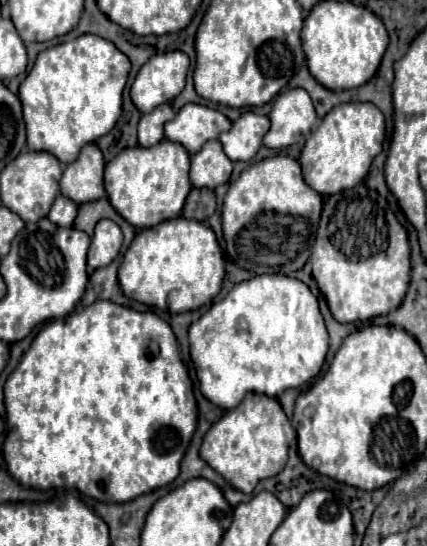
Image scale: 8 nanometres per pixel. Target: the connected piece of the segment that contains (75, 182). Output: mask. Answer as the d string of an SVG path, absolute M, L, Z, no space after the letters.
M94 143L84 145L78 159L64 169L64 175L60 179L60 191L64 197L72 199L78 205L98 201L106 195L102 173L104 157L100 149Z

